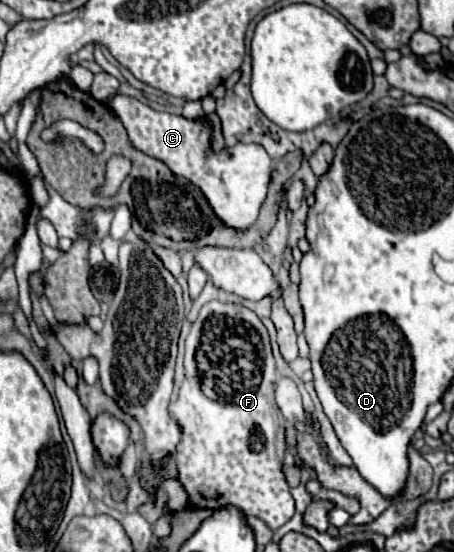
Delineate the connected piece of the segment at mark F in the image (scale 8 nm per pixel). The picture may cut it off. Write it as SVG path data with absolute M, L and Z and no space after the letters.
M209 301L203 305L203 309L199 311L197 321L191 327L191 333L187 335L185 341L185 381L179 389L177 401L169 405L169 415L173 417L173 421L181 427L181 441L177 445L177 469L179 469L179 483L185 487L187 495L189 495L189 503L193 507L205 507L205 509L217 509L223 507L225 503L233 503L239 509L243 509L247 515L259 517L265 523L269 523L269 527L275 531L281 525L285 525L293 513L295 513L295 501L289 493L289 485L283 473L283 451L285 451L285 417L281 415L277 403L275 403L275 383L277 383L277 369L275 369L275 359L271 353L271 343L269 343L269 333L265 329L265 325L261 323L261 319L247 307L243 305L235 305L235 303L221 303L221 301Z

